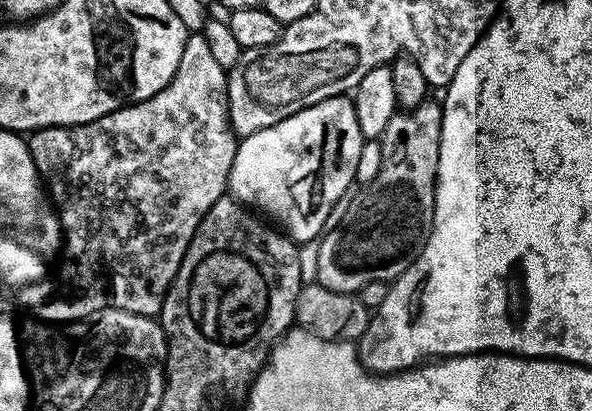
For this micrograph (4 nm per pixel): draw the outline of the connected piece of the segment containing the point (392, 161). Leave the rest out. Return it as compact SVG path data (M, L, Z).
M424 101L416 108L400 110L392 116L389 125L385 125L383 134L377 140L379 172L372 177L371 184L364 191L356 190L350 196L351 204L342 208L344 211L339 224L335 228L332 226L318 240L319 252L314 282L325 289L349 295L358 293L365 285L369 285L369 281L393 281L411 267L411 262L419 256L419 250L429 237L431 222L435 216L435 186L441 157L442 128L443 109L438 102Z

